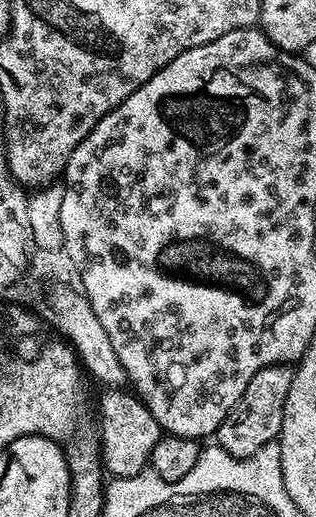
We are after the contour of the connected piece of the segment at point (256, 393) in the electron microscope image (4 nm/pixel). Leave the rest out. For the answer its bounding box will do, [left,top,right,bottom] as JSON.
[218,364,293,457]

